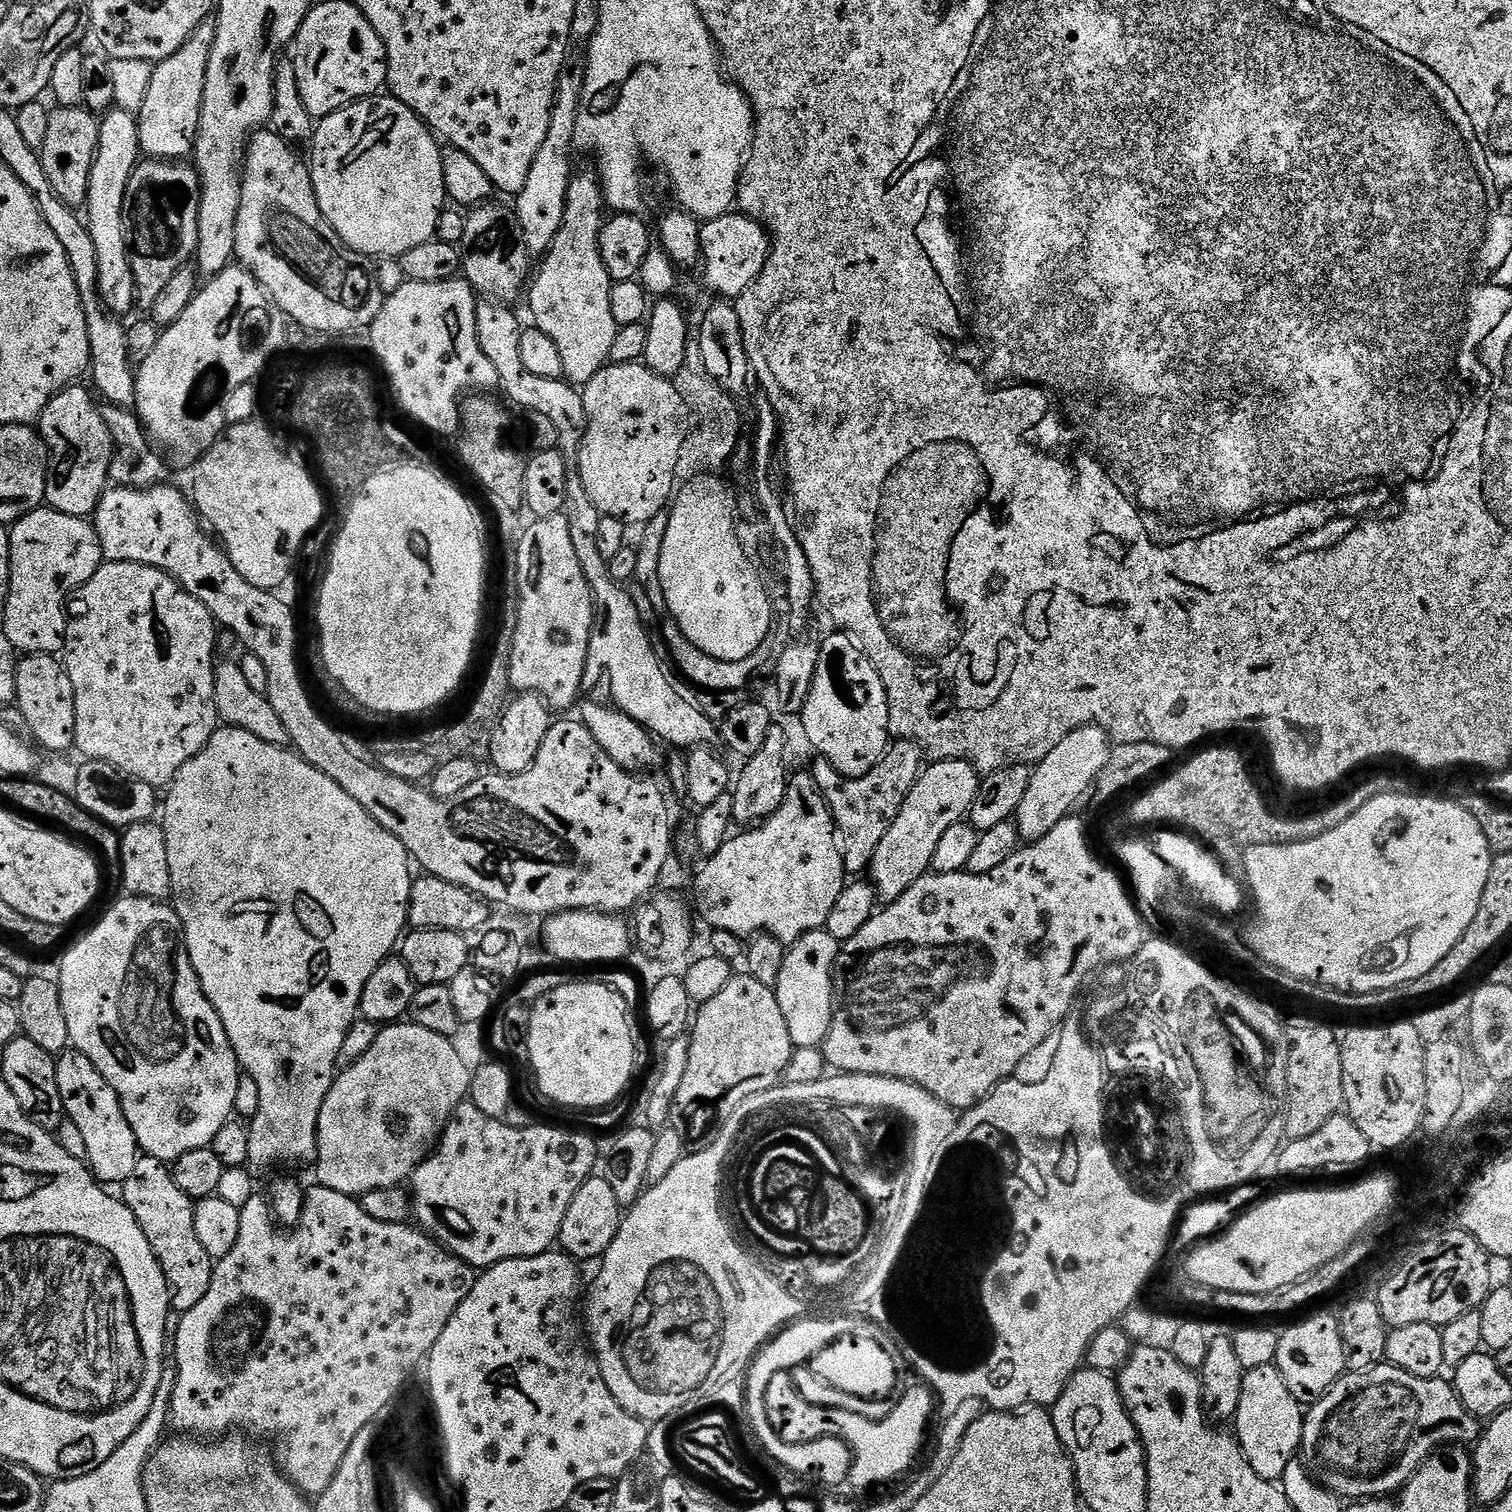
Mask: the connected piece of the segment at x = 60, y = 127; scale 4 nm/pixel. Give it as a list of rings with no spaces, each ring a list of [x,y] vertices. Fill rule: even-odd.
[[[81,106],[78,108],[53,107],[48,114],[48,125],[46,126],[46,138],[39,148],[42,170],[46,170],[46,178],[50,180],[50,186],[71,206],[83,205],[88,198],[88,179],[92,169],[92,158],[96,152],[98,138],[100,137],[100,120],[89,109]]]

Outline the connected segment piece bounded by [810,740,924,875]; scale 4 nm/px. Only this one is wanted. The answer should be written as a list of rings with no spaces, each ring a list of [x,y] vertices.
[[[898,740],[885,752],[878,765],[870,770],[870,774],[858,779],[846,779],[838,774],[824,757],[813,759],[814,764],[810,766],[810,771],[831,810],[845,871],[849,875],[863,869],[865,871],[871,865],[874,850],[878,848],[883,835],[893,824],[906,794],[916,784],[922,771],[922,759],[923,755],[916,744]]]

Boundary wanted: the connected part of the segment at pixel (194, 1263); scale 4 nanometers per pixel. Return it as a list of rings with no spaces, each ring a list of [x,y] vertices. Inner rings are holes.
[[[141,1155],[136,1159],[134,1171],[126,1178],[122,1192],[124,1205],[138,1218],[138,1226],[142,1226],[142,1234],[146,1234],[146,1242],[150,1242],[162,1266],[168,1291],[172,1293],[171,1311],[183,1314],[194,1310],[194,1306],[206,1298],[206,1290],[210,1290],[214,1267],[194,1230],[194,1201],[182,1194],[178,1182],[174,1182],[171,1167],[153,1156]]]

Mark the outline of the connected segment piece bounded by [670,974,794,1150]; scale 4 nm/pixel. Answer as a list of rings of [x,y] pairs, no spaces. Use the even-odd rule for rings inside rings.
[[[734,974],[715,998],[699,1005],[690,1028],[690,1062],[686,1065],[686,1075],[682,1077],[682,1086],[678,1086],[678,1095],[674,1097],[674,1106],[670,1110],[671,1131],[682,1138],[685,1149],[703,1148],[744,1098],[779,1085],[792,1057],[793,1047],[774,989],[762,986],[758,978]]]

